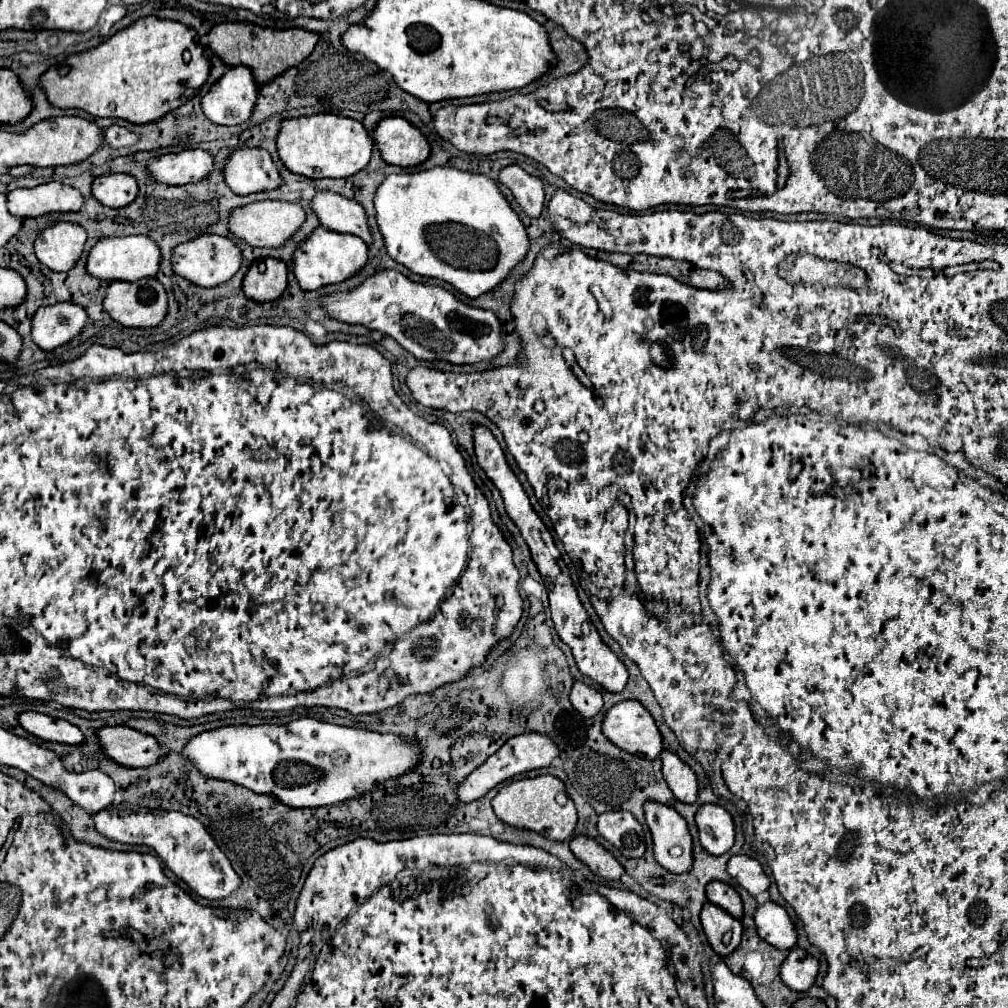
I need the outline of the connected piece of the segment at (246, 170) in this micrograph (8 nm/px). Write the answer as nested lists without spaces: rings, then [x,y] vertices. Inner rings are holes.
[[[240,148],[226,164],[226,184],[236,194],[254,194],[276,190],[282,184],[272,156],[262,148]]]

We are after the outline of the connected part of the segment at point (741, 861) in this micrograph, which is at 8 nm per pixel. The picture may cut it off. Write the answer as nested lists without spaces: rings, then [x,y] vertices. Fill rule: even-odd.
[[[736,854],[728,862],[728,872],[732,878],[736,878],[752,896],[758,896],[760,892],[768,890],[770,878],[764,874],[760,862],[756,858],[750,858],[746,854]]]

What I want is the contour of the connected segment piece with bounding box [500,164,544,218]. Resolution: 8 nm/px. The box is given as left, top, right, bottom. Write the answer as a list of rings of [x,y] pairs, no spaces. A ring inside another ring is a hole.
[[[512,164],[500,172],[500,182],[506,184],[524,212],[532,218],[538,218],[544,208],[544,184],[540,178],[528,174],[524,168]]]

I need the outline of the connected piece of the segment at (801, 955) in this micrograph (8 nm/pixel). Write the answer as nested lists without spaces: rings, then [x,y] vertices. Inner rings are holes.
[[[794,948],[788,958],[784,960],[784,966],[782,966],[782,976],[784,976],[784,984],[792,990],[798,990],[798,992],[806,992],[814,982],[816,982],[816,976],[818,976],[818,970],[820,970],[820,960],[806,954],[802,948]]]

